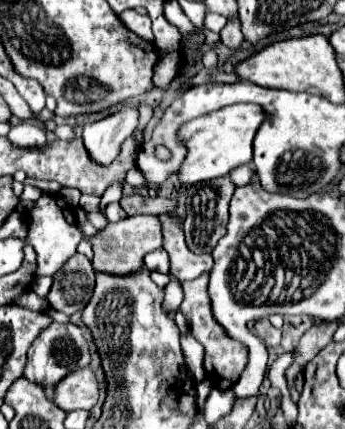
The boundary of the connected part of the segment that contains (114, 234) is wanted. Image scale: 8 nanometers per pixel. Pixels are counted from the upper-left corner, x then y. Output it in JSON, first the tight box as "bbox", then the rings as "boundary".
{"bbox":[91,215,163,275],"boundary":[[[137,215],[137,217],[127,217],[119,223],[109,223],[105,231],[99,231],[99,235],[91,239],[91,243],[95,251],[93,257],[95,271],[109,275],[131,275],[143,267],[143,257],[149,251],[155,251],[163,245],[161,219],[159,215]]]}

